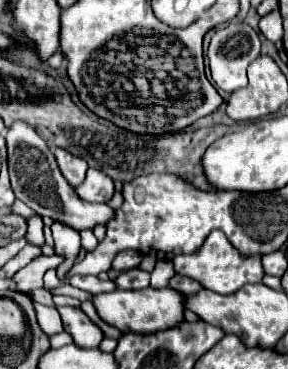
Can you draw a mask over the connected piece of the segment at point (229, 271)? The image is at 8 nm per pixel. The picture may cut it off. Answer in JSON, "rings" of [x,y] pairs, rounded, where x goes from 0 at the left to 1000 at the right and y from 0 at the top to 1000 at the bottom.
{"rings":[[[740,623],[684,683],[608,694],[601,715],[608,715],[615,743],[663,748],[691,759],[719,786],[781,799],[823,791],[851,770],[892,770],[920,748],[913,721],[906,721],[906,694],[899,688],[872,688],[872,694],[830,688],[830,678],[788,650],[788,640],[767,623]]]}

